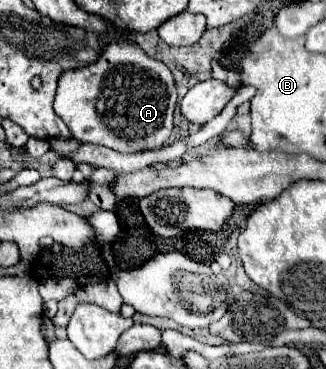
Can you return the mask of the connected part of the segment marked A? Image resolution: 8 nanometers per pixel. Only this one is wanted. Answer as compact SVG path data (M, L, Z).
M118 40L108 44L94 64L78 70L64 70L58 80L54 98L54 112L64 120L72 136L80 144L102 144L118 152L144 152L162 148L172 134L172 120L176 108L176 84L166 64L152 60L136 42Z

